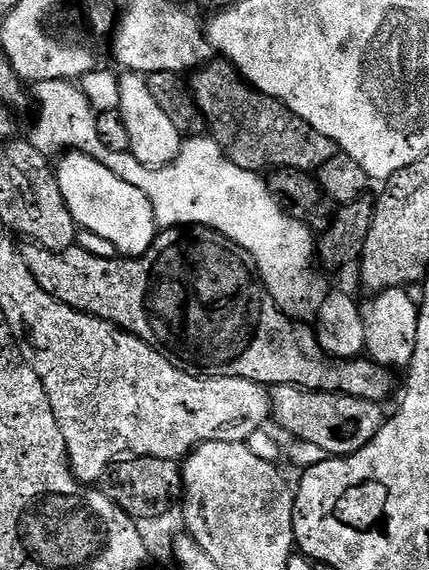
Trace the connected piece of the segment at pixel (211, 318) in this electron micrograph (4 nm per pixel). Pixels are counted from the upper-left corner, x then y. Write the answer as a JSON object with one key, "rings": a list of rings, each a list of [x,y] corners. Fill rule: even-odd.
{"rings":[[[203,228],[161,229],[157,233],[156,239],[150,244],[148,251],[138,258],[129,258],[127,256],[99,258],[98,256],[90,256],[90,252],[86,252],[77,245],[65,250],[48,250],[45,246],[24,244],[19,247],[19,251],[26,262],[26,266],[33,273],[34,279],[38,280],[38,284],[47,294],[52,294],[59,302],[66,304],[70,308],[80,310],[84,314],[93,314],[96,318],[113,322],[121,330],[137,334],[146,344],[150,344],[150,348],[154,348],[154,352],[158,352],[163,358],[170,360],[170,364],[174,364],[174,368],[184,370],[187,374],[234,376],[242,380],[257,382],[259,386],[265,388],[299,386],[301,390],[319,390],[321,394],[345,394],[346,396],[354,396],[355,398],[378,403],[383,403],[385,401],[384,397],[392,390],[393,371],[389,367],[380,366],[377,362],[373,362],[364,356],[347,359],[333,358],[325,354],[316,338],[315,329],[311,325],[303,326],[300,323],[303,321],[281,312],[266,293],[264,286],[254,277],[253,267],[246,261],[245,255],[214,230],[205,230]]]}

